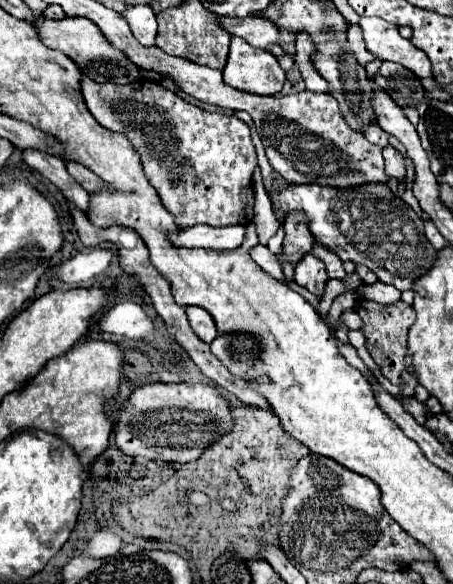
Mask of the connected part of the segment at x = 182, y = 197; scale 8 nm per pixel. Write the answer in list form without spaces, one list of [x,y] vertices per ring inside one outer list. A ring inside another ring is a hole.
[[[82,75],[82,95],[92,117],[102,127],[110,131],[120,131],[130,139],[130,143],[142,157],[142,165],[146,175],[150,177],[150,183],[156,187],[166,209],[176,215],[176,223],[180,227],[192,227],[196,223],[226,227],[250,221],[248,211],[252,211],[254,207],[252,171],[256,167],[256,151],[250,139],[250,129],[244,121],[222,113],[206,113],[182,101],[178,95],[164,89],[162,85],[146,79],[122,87],[112,83],[100,85],[90,77]]]

